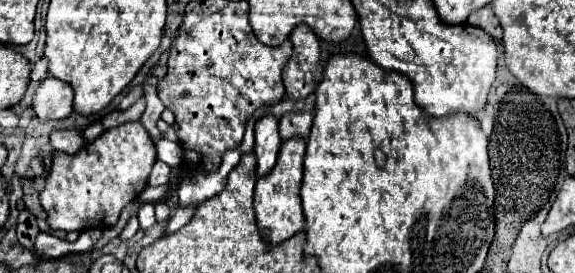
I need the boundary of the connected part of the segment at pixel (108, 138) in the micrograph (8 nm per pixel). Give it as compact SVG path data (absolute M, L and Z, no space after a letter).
M130 121L118 127L106 129L94 143L84 145L76 155L66 155L62 151L56 151L50 177L46 179L46 187L40 193L42 207L48 213L46 223L50 225L50 229L62 229L66 233L94 229L94 227L98 229L112 227L118 221L120 211L130 201L138 199L138 195L146 187L154 161L156 161L156 147L140 121Z

